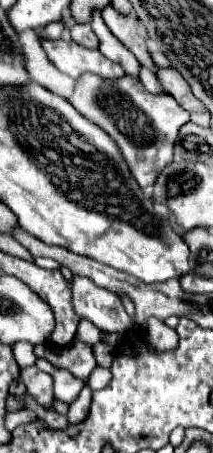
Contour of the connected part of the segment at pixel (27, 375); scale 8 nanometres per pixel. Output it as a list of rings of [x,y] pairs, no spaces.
[[[25,367],[21,369],[19,379],[27,385],[27,391],[45,407],[51,407],[53,401],[53,377],[45,371],[39,371],[37,367]]]

